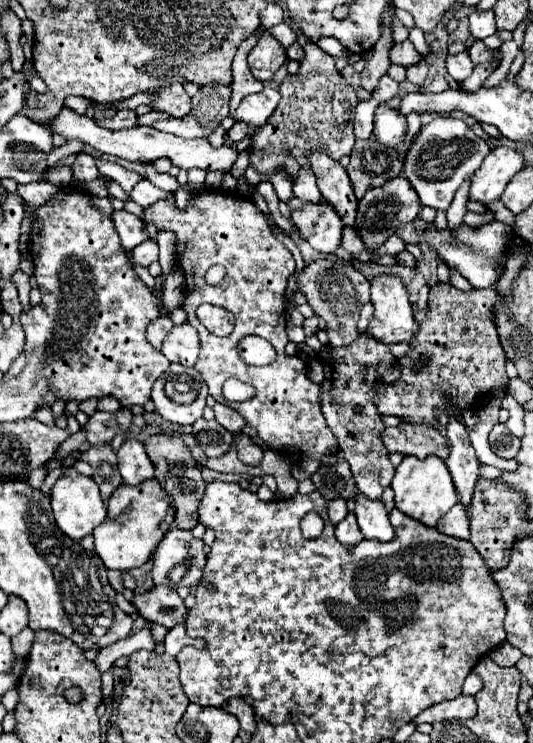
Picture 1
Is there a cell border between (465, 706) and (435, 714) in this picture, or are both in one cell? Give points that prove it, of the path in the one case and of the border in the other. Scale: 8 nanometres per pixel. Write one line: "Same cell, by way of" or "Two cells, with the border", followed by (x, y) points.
Same cell, by way of (450, 708)

